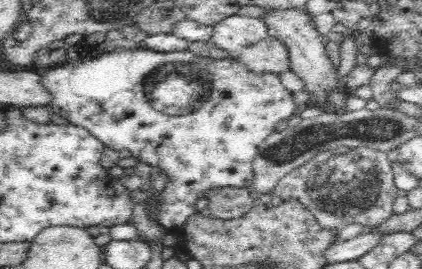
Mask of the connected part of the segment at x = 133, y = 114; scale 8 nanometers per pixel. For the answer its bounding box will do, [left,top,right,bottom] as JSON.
[39,46,304,231]

